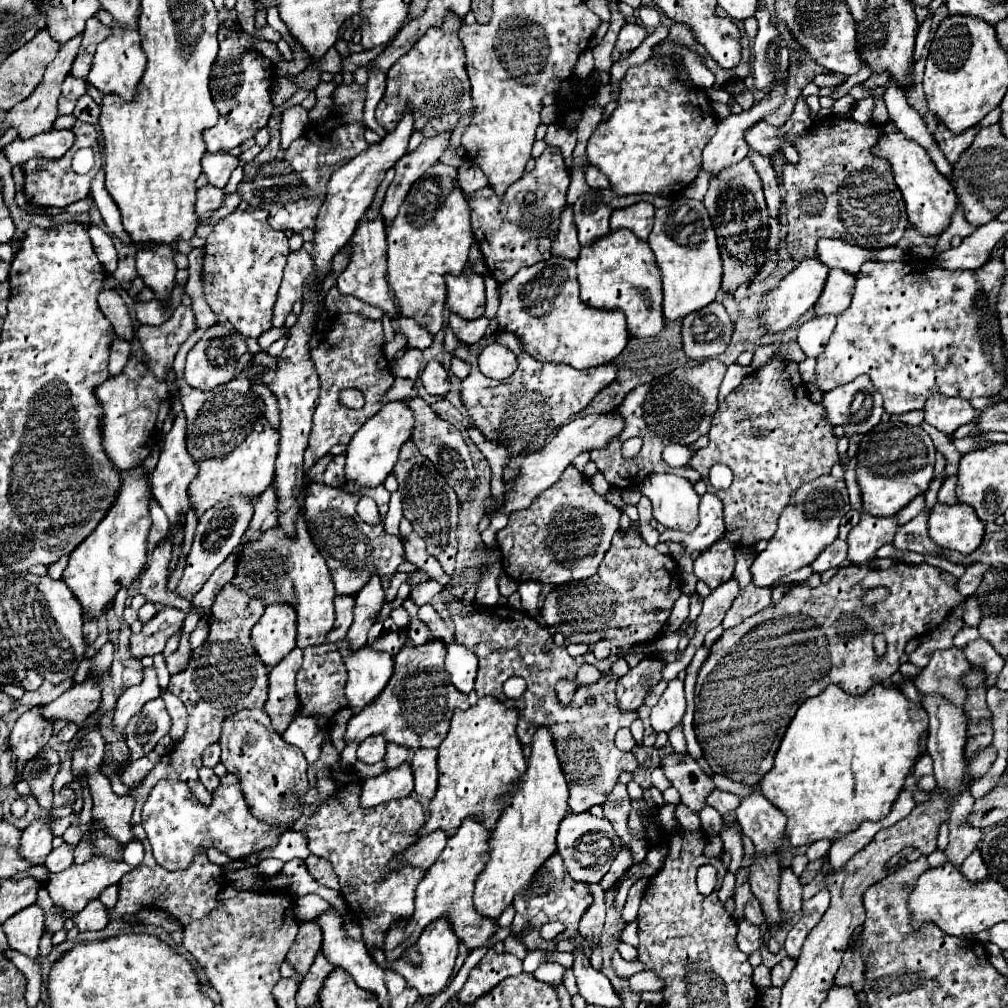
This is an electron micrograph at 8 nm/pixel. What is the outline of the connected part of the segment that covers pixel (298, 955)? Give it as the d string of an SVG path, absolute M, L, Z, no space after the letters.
M304 922L300 924L298 938L294 946L290 948L290 954L286 956L288 962L294 966L296 974L306 974L316 958L316 954L322 948L322 930L316 922Z

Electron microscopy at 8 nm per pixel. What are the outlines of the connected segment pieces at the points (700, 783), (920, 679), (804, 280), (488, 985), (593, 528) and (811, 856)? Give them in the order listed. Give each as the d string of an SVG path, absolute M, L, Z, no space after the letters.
M690 754L664 756L662 770L682 796L682 804L686 804L692 812L698 814L704 808L706 798L714 790L714 782L700 770L700 766Z
M956 646L946 650L936 650L930 664L914 678L914 684L924 694L944 694L952 704L964 706L966 690L962 686L962 676L970 668L964 652Z
M808 258L808 260L802 260L780 284L778 288L774 288L772 292L768 292L762 300L762 320L764 320L764 328L766 332L780 332L780 330L786 330L788 326L792 326L794 322L800 320L802 314L806 314L814 304L816 300L820 298L822 290L824 290L824 284L826 284L826 278L828 278L828 266L818 262L818 258Z
M488 950L486 956L480 960L476 968L472 968L464 988L458 992L460 1002L476 1002L484 994L488 994L494 986L498 986L504 978L518 976L522 972L522 960L518 960L512 954L496 954L494 950Z
M572 464L562 478L540 494L530 508L508 516L508 526L498 534L504 572L516 582L542 582L550 586L586 580L596 574L610 540L618 530L620 510L598 496L590 480Z
M818 840L818 842L814 842L814 844L808 848L808 852L806 852L808 860L810 860L810 862L814 862L814 860L818 860L818 858L826 856L826 854L828 854L828 850L830 850L830 846L832 846L832 842L830 842L830 840Z

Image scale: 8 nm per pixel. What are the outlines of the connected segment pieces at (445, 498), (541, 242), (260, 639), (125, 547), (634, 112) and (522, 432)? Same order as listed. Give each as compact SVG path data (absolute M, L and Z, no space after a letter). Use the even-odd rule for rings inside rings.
M408 440L402 450L400 450L400 458L394 466L392 472L400 484L400 494L402 494L402 504L404 504L404 516L412 522L414 532L420 534L426 544L428 544L428 552L432 556L438 558L438 562L442 564L444 572L448 576L456 574L456 528L458 528L458 496L456 492L446 484L446 480L438 474L438 470L434 468L434 464L430 460L426 460L418 448L414 448L414 442Z
M548 146L544 154L536 160L536 168L532 172L526 172L516 184L512 184L502 200L490 186L484 186L478 192L466 196L468 206L472 210L474 236L484 254L490 274L500 284L510 280L520 268L550 258L550 246L558 234L560 214L568 206L566 202L568 186L570 186L570 170L560 154L560 148ZM528 192L536 196L534 204L524 204L524 196ZM508 200L512 202L514 208L520 210L508 210ZM486 232L496 232L496 234L486 236Z
M284 602L268 604L252 630L252 642L262 662L274 668L296 646L296 610Z
M142 466L122 472L122 490L116 504L108 510L106 518L74 554L70 554L62 580L78 598L84 614L96 620L114 602L120 588L128 588L146 568L148 556L148 530L150 530L150 480Z
M654 58L640 66L632 66L620 82L620 96L616 100L616 110L606 122L602 122L590 142L588 160L592 166L600 168L616 194L658 194L666 196L672 190L682 190L690 186L702 168L702 150L716 134L716 116L712 112L710 100L702 88L690 88L674 80L678 70L662 70L654 66Z
M494 332L490 337L480 340L480 344L460 344L454 352L458 358L470 362L472 372L468 378L462 380L460 398L466 406L470 418L480 428L480 432L488 440L502 442L504 446L510 446L514 450L514 458L520 454L528 454L538 450L564 422L568 422L574 414L584 410L592 398L606 388L610 382L616 380L618 368L614 364L598 366L594 370L574 370L566 364L554 364L554 362L538 362L532 356L524 356L524 348L520 340L510 332ZM498 342L508 346L518 358L520 366L516 374L508 380L492 380L484 376L478 370L476 356L482 350L482 346Z

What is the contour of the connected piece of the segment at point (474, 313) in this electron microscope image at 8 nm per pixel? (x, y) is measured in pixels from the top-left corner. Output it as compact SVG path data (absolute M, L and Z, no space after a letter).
M460 274L460 276L446 276L448 286L448 308L466 318L474 320L484 314L486 308L486 288L482 274Z

